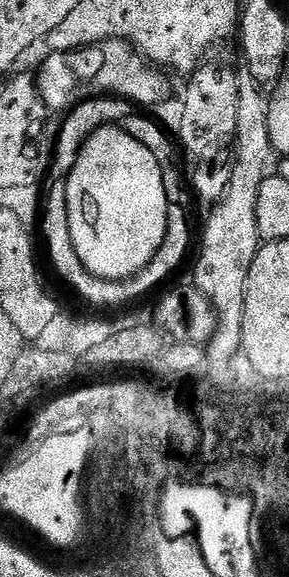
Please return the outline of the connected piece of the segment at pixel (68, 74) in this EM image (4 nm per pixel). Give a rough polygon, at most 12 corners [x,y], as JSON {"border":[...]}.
{"border":[[122,39],[50,51],[40,97],[65,113],[85,99],[154,107],[171,76]]}

